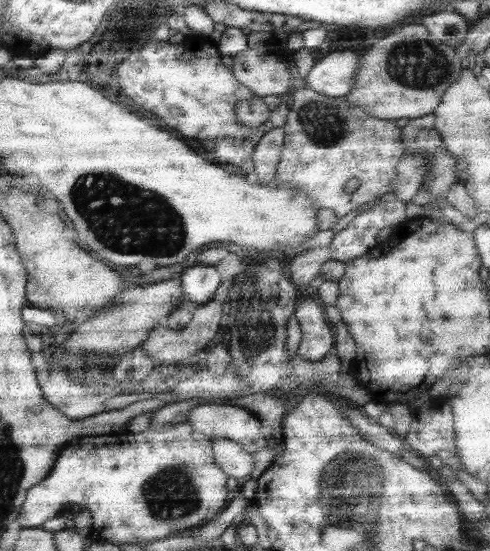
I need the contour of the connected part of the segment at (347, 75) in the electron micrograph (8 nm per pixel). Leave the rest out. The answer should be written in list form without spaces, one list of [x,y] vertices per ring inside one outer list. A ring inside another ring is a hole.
[[[350,50],[330,52],[326,54],[326,58],[314,60],[314,66],[300,82],[300,86],[322,94],[324,98],[346,98],[348,92],[354,88],[358,62],[360,56]]]

